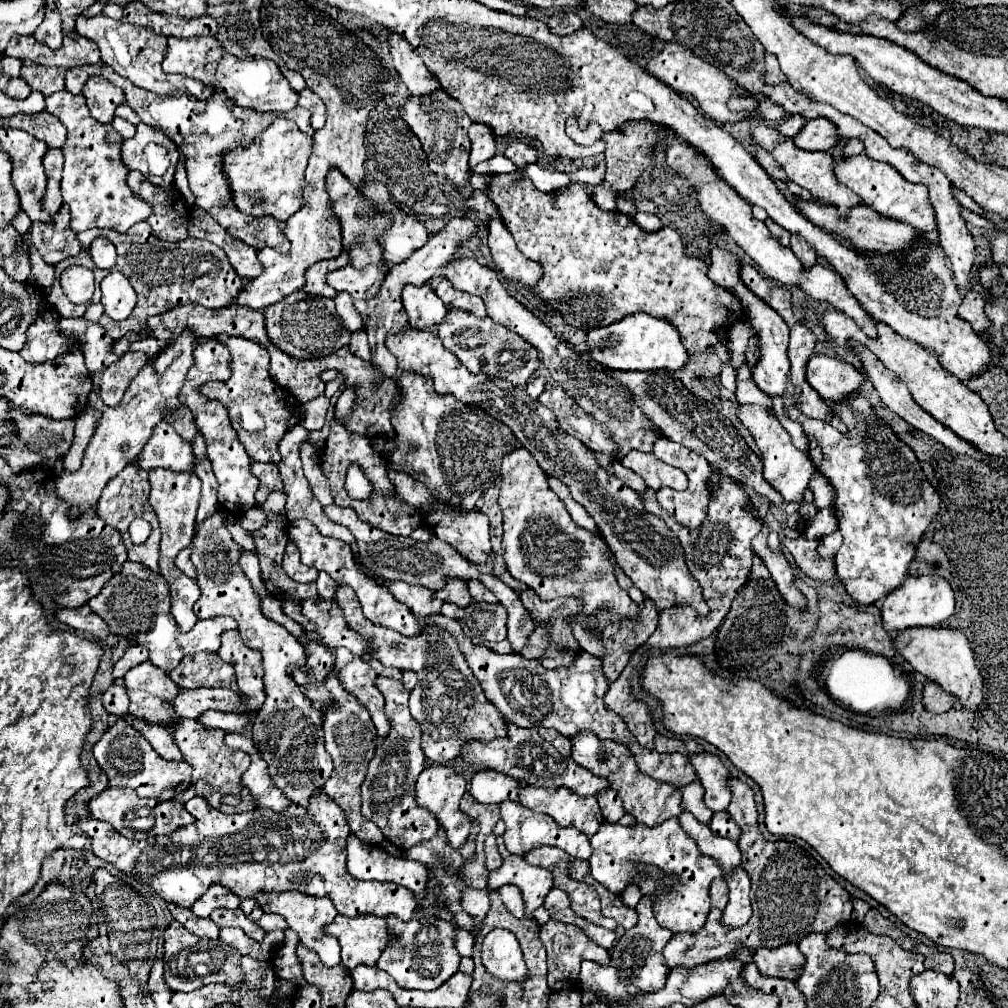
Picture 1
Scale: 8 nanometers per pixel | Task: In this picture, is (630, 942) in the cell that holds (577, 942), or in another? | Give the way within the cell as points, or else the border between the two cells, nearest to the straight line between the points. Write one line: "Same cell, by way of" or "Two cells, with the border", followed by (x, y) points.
Two cells, with the border (576, 986), (578, 976), (581, 970), (581, 963), (584, 960), (591, 960), (592, 962), (596, 962), (596, 964), (608, 965), (610, 964), (610, 952)

